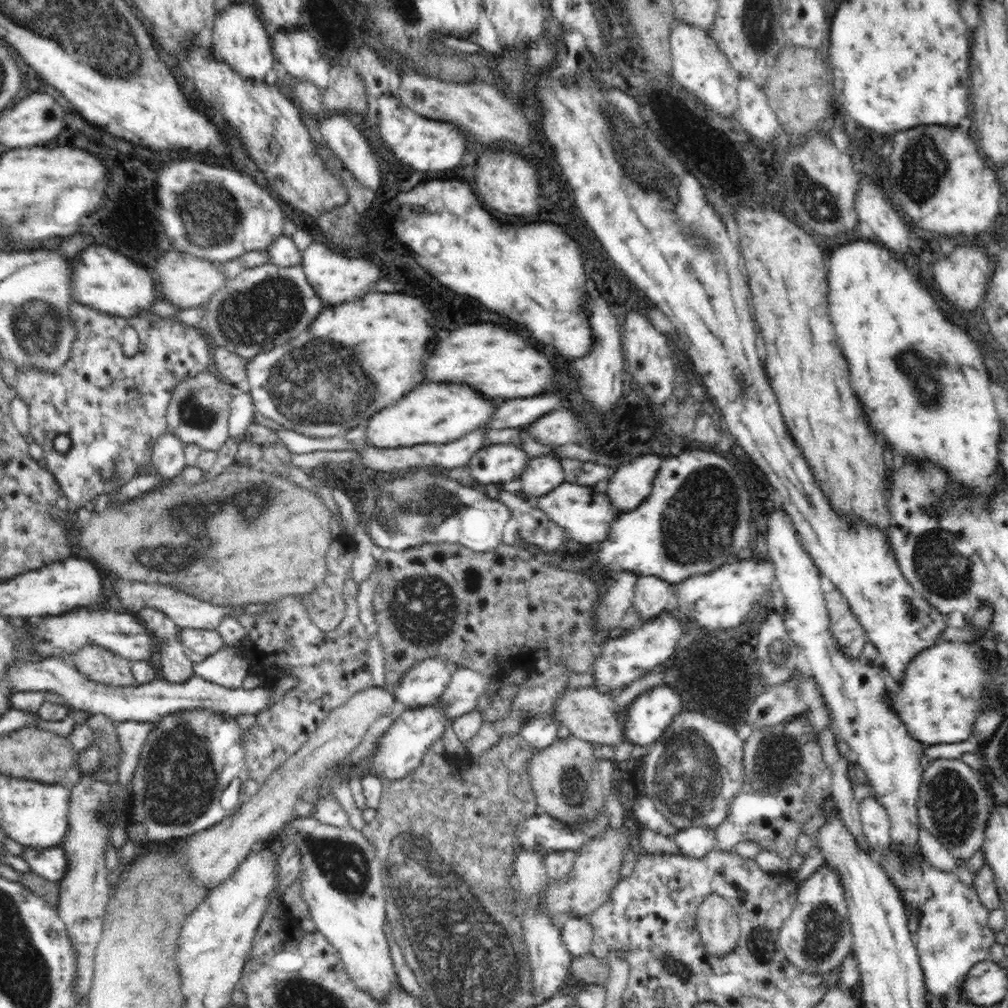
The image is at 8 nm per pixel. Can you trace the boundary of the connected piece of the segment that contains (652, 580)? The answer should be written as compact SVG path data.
M655 576L638 577L633 607L639 618L648 621L654 616L660 616L664 610L677 609L679 603L674 585Z

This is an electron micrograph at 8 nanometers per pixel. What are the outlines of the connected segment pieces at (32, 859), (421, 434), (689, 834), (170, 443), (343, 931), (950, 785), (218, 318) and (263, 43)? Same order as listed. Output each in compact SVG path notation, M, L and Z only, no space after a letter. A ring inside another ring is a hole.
M61 846L42 849L24 847L22 857L32 872L50 882L59 883L66 876L66 851Z
M420 384L410 394L406 394L402 400L398 400L398 404L392 404L390 408L383 408L382 412L376 412L368 420L366 439L362 444L368 442L370 446L388 449L398 448L398 446L414 446L414 444L446 444L446 442L458 440L458 438L466 436L468 432L472 432L474 428L482 426L486 420L490 420L492 412L494 412L492 402L478 396L468 386L462 386L462 384Z
M692 826L680 829L670 837L682 855L702 858L717 849L715 829L712 827Z
M164 433L158 437L152 452L154 471L164 481L180 479L186 467L184 455L185 444L172 433Z
M314 817L293 819L283 828L284 830L278 832L278 842L282 847L292 842L298 849L300 872L297 880L317 932L320 932L334 946L355 986L380 1004L386 1002L388 996L403 988L403 985L399 984L398 975L394 971L390 948L383 932L384 921L388 919L387 888L383 884L382 876L385 867L384 863L376 859L374 845L364 837L362 831L351 826L344 828L328 825Z
M934 759L922 770L922 784L918 796L918 820L937 838L954 858L968 861L980 850L990 814L990 795L980 779L980 773L962 759Z
M267 262L243 268L234 279L228 279L203 306L204 334L210 334L217 346L227 348L246 360L304 333L325 305L310 286L301 265L288 267Z
M231 3L222 13L215 15L212 41L208 47L212 47L214 57L224 61L246 80L264 80L276 61L270 34L264 30L260 14L254 6L246 3Z

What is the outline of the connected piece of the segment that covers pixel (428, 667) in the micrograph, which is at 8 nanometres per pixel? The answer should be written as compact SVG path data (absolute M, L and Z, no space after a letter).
M427 657L418 661L397 685L391 687L395 700L406 709L438 702L453 670L448 657Z

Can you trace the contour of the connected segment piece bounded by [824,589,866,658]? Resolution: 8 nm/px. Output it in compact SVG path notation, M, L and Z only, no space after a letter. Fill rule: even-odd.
M837 589L824 593L824 601L835 644L848 658L859 658L865 644L866 632L858 617Z

